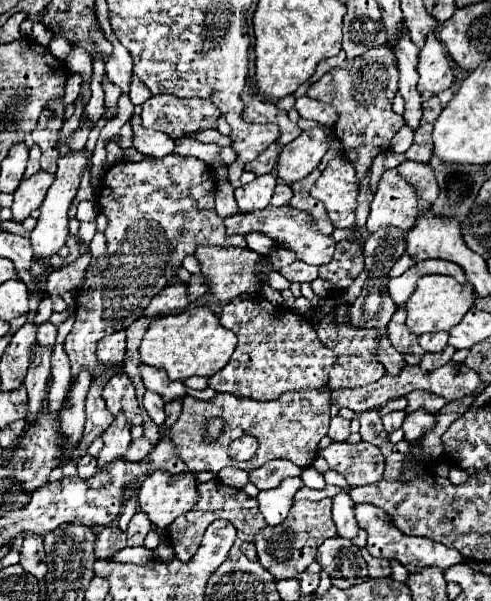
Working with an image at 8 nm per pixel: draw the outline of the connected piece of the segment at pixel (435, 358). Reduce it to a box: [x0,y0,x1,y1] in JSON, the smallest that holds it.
[420,346,456,372]

